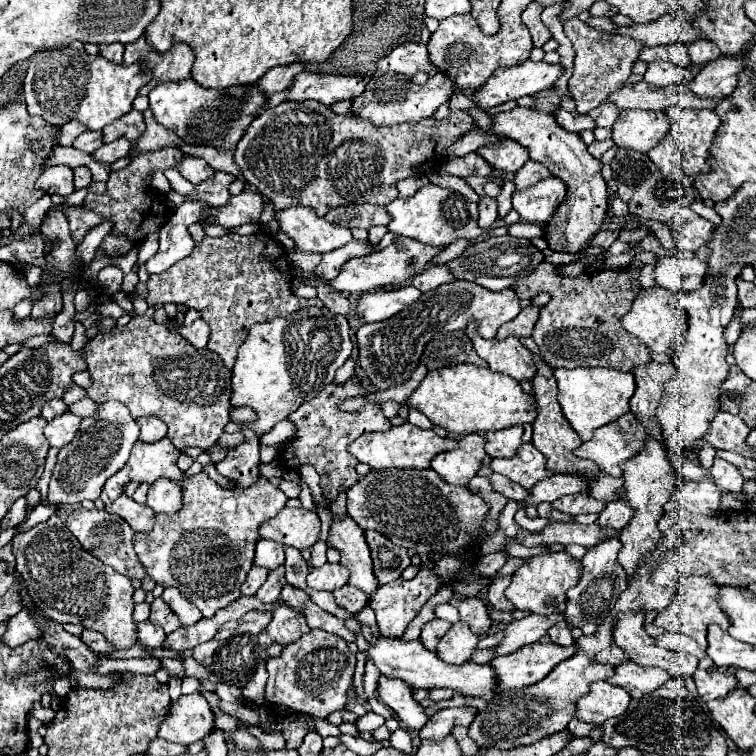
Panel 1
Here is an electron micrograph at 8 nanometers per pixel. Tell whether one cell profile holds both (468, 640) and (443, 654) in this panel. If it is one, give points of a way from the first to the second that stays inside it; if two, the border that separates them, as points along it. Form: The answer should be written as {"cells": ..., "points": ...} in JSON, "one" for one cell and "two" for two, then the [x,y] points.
{"cells":"one","points":[[456,650]]}

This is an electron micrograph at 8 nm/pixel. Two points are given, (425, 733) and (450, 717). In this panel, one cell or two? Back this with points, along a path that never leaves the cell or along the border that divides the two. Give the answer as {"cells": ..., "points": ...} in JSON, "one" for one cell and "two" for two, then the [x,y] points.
{"cells":"one","points":[[440,725]]}

